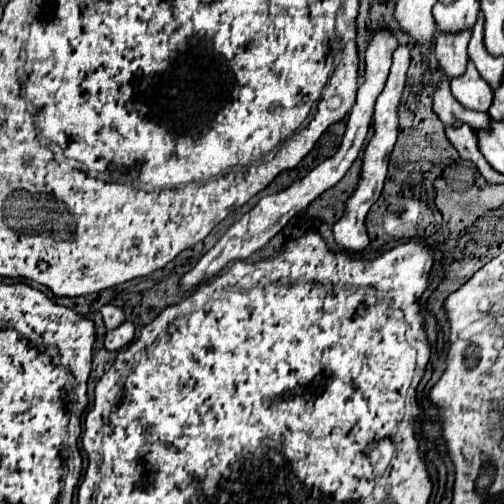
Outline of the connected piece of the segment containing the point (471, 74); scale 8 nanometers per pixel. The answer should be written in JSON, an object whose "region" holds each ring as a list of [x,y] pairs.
{"region":[[[471,62],[467,66],[467,72],[451,82],[451,92],[461,106],[475,112],[487,112],[493,104],[491,86],[485,84],[485,80],[479,76]]]}

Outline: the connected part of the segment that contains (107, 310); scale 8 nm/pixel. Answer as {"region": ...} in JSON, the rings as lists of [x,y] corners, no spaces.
{"region":[[[111,304],[101,308],[101,316],[103,316],[103,322],[105,322],[107,330],[113,330],[113,328],[117,328],[117,326],[121,326],[125,322],[125,314],[121,312],[121,308],[111,306]]]}

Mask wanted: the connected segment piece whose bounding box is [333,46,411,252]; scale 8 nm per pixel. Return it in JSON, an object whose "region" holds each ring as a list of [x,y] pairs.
{"region":[[[399,46],[393,52],[393,66],[391,66],[391,74],[387,78],[387,84],[385,84],[385,88],[383,88],[383,92],[381,92],[381,96],[377,98],[377,104],[375,104],[375,118],[373,118],[375,120],[375,136],[371,138],[371,142],[365,148],[363,170],[359,174],[359,186],[351,194],[351,198],[347,202],[347,208],[345,208],[345,214],[333,226],[335,242],[343,250],[359,252],[359,250],[369,246],[369,236],[367,236],[367,230],[365,230],[365,216],[367,216],[369,208],[377,202],[377,198],[381,194],[383,180],[385,180],[385,174],[387,174],[389,154],[391,154],[391,150],[395,146],[395,140],[397,140],[397,106],[399,106],[399,98],[401,98],[401,92],[403,92],[403,86],[405,86],[405,74],[407,74],[409,62],[411,62],[409,48],[407,46]]]}

